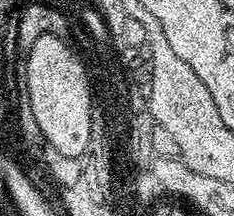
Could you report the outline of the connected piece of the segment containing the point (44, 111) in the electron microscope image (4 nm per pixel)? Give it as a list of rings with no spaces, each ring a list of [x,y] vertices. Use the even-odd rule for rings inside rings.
[[[49,33],[42,35],[34,45],[26,58],[26,75],[27,75],[27,97],[31,102],[32,117],[40,127],[40,132],[44,137],[59,150],[63,160],[71,161],[81,159],[88,146],[88,101],[84,98],[84,85],[81,80],[81,72],[84,70],[84,59],[81,59],[64,40],[63,36],[58,33]]]

